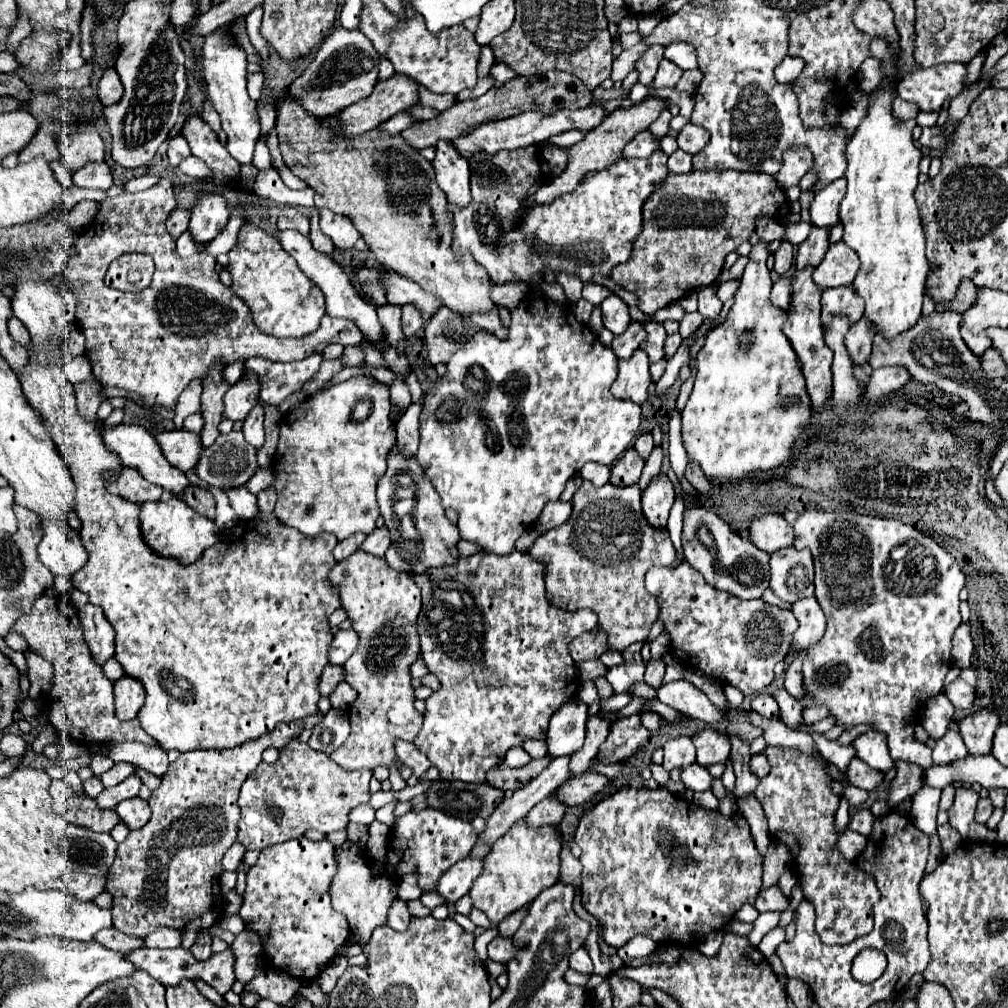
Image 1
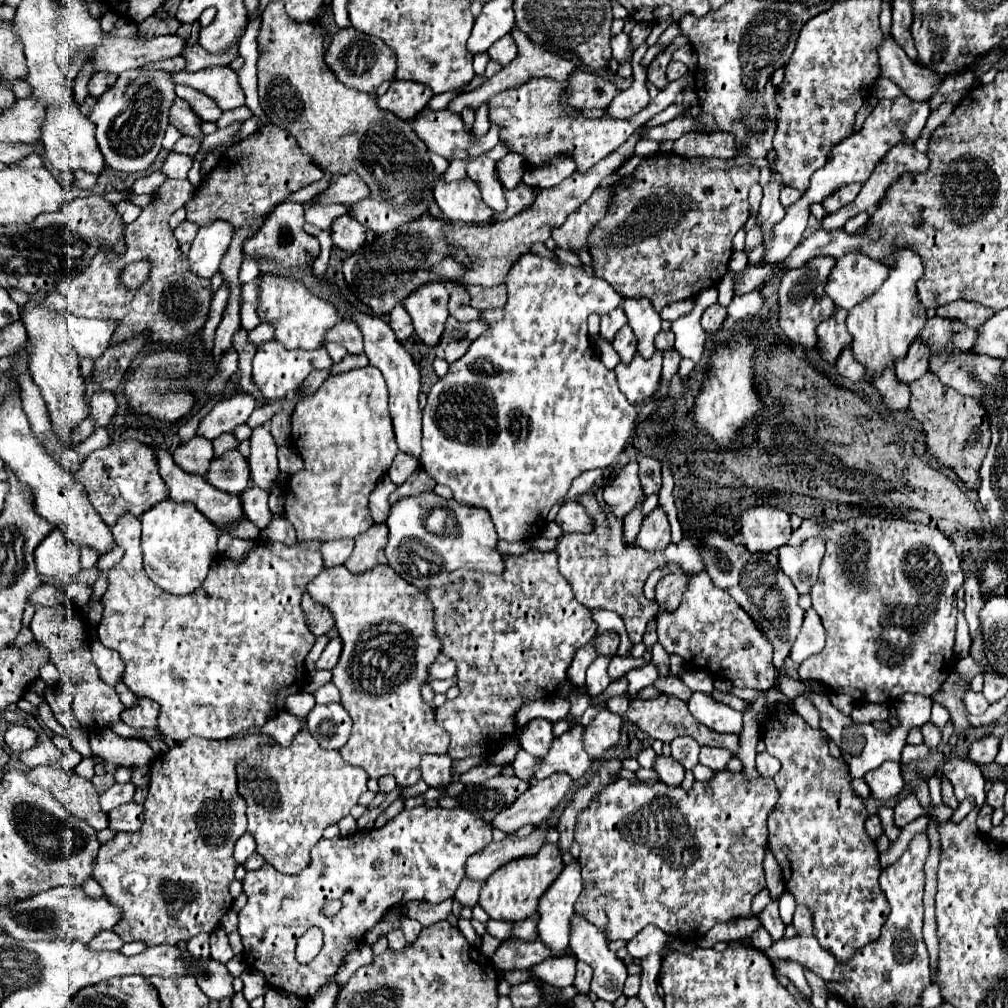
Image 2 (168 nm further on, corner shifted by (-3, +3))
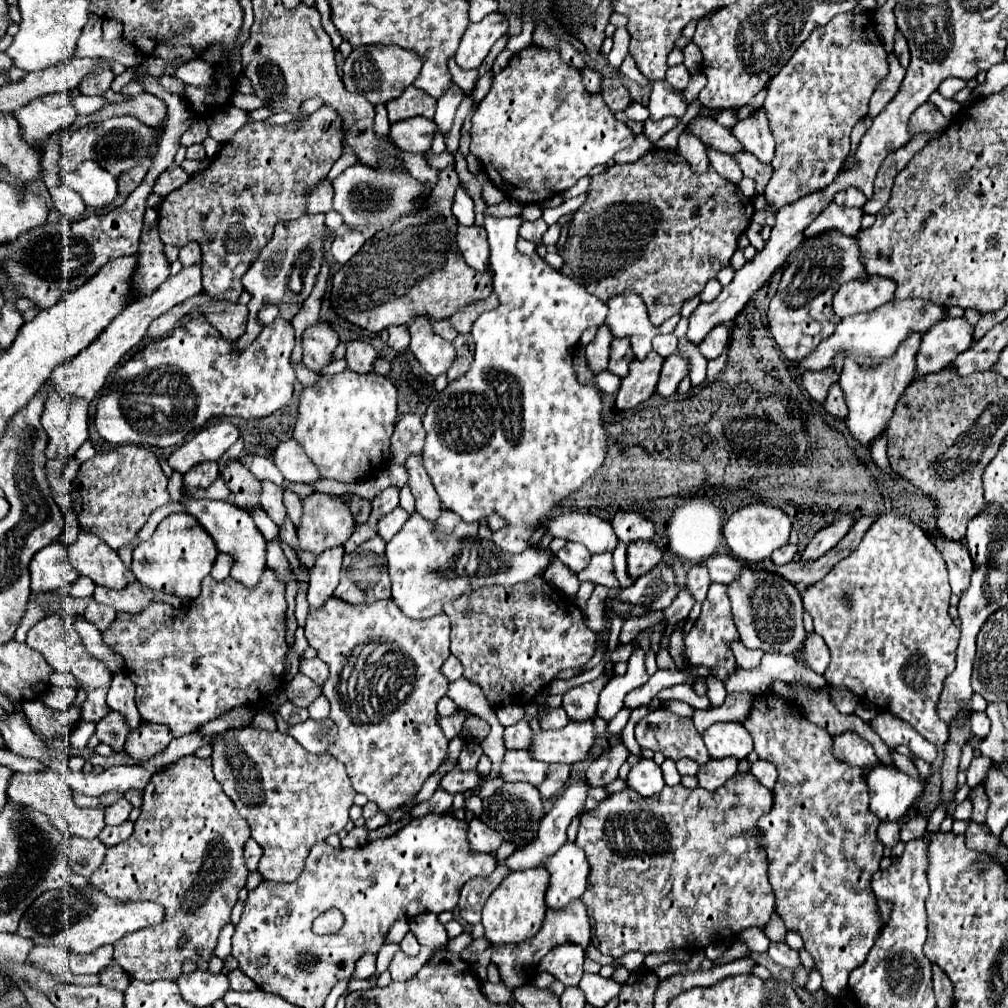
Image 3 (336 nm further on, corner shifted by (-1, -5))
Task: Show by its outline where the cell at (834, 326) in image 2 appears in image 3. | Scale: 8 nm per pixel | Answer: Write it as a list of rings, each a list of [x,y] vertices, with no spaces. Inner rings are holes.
[[[829,368],[829,370],[823,370],[823,372],[805,372],[803,378],[801,378],[801,384],[815,402],[823,404],[825,398],[827,398],[829,386],[839,380],[839,374],[841,374],[839,370],[841,368]]]

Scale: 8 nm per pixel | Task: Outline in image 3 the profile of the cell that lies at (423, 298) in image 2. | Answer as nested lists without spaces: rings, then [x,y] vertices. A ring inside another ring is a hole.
[[[417,318],[409,326],[409,332],[411,332],[409,350],[421,362],[421,366],[433,378],[447,374],[451,362],[455,362],[455,348],[441,336],[435,336],[431,332],[431,322],[427,322],[427,318]]]

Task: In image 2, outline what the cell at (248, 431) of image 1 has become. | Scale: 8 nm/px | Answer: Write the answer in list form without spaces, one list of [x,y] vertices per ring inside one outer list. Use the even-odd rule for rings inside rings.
[[[267,424],[257,426],[251,432],[249,464],[251,464],[253,484],[263,490],[269,490],[269,484],[271,480],[275,480],[279,468],[277,468],[277,444]]]

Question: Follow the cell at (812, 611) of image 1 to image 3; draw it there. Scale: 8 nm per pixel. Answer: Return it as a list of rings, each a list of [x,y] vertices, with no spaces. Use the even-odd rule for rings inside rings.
[[[809,634],[805,640],[805,660],[807,666],[817,674],[823,674],[829,666],[829,650],[823,638],[819,638],[817,634]]]

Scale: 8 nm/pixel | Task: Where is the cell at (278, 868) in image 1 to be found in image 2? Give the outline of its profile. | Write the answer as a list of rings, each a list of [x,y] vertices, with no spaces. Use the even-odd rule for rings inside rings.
[[[417,806],[413,810],[399,812],[393,820],[389,820],[379,830],[369,832],[355,832],[353,836],[337,836],[337,838],[321,838],[311,854],[309,854],[309,866],[301,870],[301,874],[281,874],[279,870],[273,870],[273,866],[263,864],[259,870],[247,872],[243,880],[243,890],[247,894],[247,904],[239,912],[239,934],[241,942],[245,946],[245,964],[251,970],[257,970],[265,976],[269,986],[297,994],[305,1000],[309,1000],[323,984],[327,984],[341,964],[341,960],[355,950],[363,942],[363,934],[373,928],[385,910],[391,906],[401,906],[409,900],[423,900],[429,904],[439,904],[447,898],[453,898],[461,878],[463,878],[463,866],[465,860],[483,850],[491,842],[491,826],[471,814],[465,808],[425,808]],[[339,898],[343,902],[343,908],[335,916],[323,914],[323,904],[329,900]],[[311,926],[317,926],[323,930],[325,944],[321,952],[315,956],[309,964],[299,964],[295,960],[295,944],[297,938],[307,932]]]

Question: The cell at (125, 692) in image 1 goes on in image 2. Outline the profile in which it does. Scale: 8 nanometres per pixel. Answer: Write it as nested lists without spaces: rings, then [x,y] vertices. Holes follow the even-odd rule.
[[[137,698],[137,704],[121,712],[121,720],[131,728],[155,728],[157,726],[157,702],[149,698]]]

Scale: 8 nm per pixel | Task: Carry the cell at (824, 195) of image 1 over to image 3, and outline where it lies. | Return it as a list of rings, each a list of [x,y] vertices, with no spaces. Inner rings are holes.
[[[849,186],[847,190],[841,190],[839,194],[835,194],[833,202],[843,204],[843,206],[863,206],[867,202],[867,198],[863,196],[863,192],[859,188]]]

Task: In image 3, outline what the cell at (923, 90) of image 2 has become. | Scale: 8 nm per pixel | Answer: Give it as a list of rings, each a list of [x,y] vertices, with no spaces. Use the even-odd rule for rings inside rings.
[[[925,102],[923,106],[919,106],[909,120],[909,134],[911,138],[925,134],[931,140],[937,138],[939,134],[943,134],[943,130],[947,128],[949,120],[937,110],[937,106],[933,102]]]

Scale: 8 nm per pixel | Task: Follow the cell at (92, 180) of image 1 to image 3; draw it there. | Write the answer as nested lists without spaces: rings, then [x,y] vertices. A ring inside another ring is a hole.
[[[61,184],[57,188],[49,188],[49,194],[53,198],[55,208],[61,212],[61,216],[65,220],[75,220],[85,212],[83,202],[75,194],[75,190],[71,190],[67,184]]]

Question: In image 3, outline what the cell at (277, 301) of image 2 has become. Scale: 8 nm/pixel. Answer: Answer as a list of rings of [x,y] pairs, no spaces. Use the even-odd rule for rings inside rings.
[[[329,324],[309,326],[303,332],[303,364],[313,372],[321,372],[333,360],[337,344],[339,336]]]

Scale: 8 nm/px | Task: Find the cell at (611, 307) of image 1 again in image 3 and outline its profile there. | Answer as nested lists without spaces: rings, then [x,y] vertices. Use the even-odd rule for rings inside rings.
[[[601,326],[593,342],[585,346],[585,360],[587,360],[587,366],[593,370],[593,374],[607,370],[611,340],[613,340],[613,334],[607,330],[607,326]]]

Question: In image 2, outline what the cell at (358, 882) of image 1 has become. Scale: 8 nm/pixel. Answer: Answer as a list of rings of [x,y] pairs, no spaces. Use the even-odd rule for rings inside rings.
[[[393,928],[389,934],[387,934],[387,940],[389,940],[389,948],[393,950],[401,950],[405,946],[405,936],[399,928]]]

